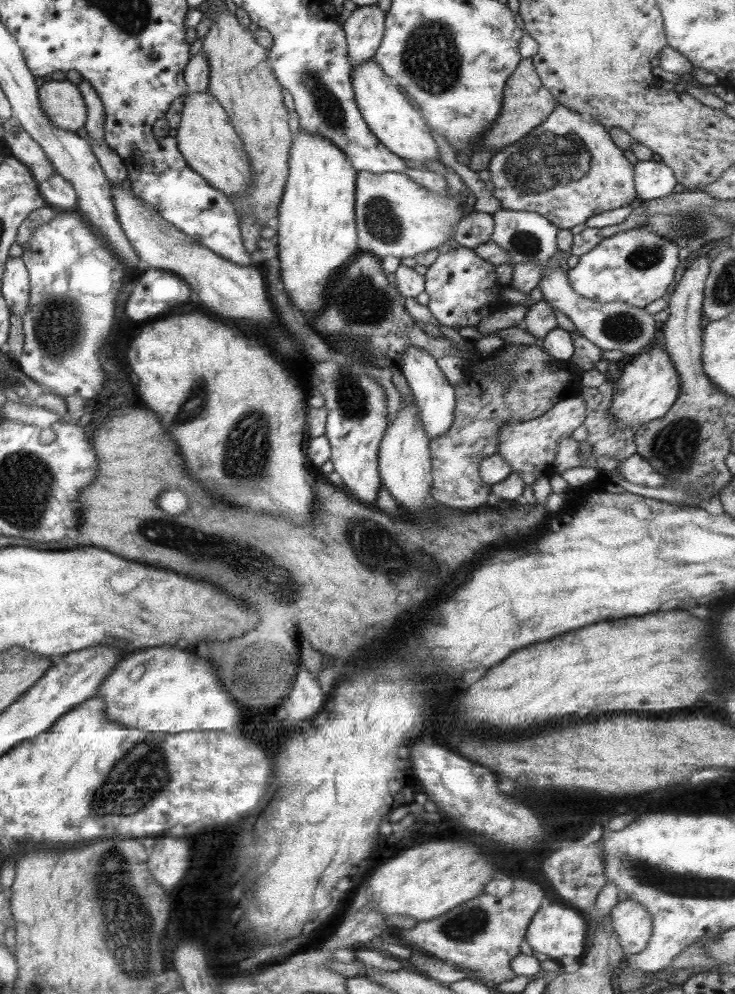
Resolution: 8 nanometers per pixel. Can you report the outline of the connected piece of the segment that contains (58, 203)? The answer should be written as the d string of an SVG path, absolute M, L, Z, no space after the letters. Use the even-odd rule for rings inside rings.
M53 173L49 178L39 181L39 190L47 204L56 212L70 211L76 208L76 194L72 184L60 174Z

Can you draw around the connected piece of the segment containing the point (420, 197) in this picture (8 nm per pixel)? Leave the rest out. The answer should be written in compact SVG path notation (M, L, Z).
M361 171L356 174L354 184L354 221L356 224L356 247L360 252L382 258L393 256L393 258L411 258L415 254L429 252L429 250L441 250L444 242L454 233L455 225L459 219L473 210L471 205L456 203L448 192L444 195L435 194L426 188L415 184L404 173L381 173L371 174Z

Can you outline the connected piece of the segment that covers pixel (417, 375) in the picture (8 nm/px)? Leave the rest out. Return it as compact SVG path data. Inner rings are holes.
M407 348L407 350L403 350L398 368L411 390L420 425L423 425L428 439L431 440L433 437L446 433L453 420L455 396L452 386L447 383L447 379L436 366L435 358L419 348Z

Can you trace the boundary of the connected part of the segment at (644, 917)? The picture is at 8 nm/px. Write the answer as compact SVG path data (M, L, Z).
M626 899L608 912L611 928L625 958L641 952L652 933L651 917L644 906Z

